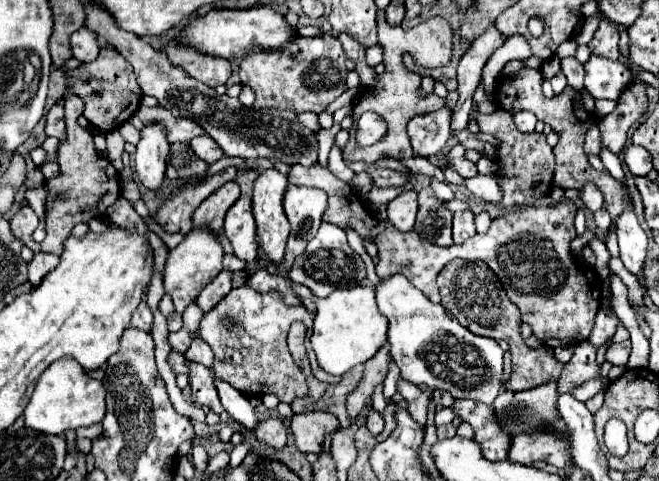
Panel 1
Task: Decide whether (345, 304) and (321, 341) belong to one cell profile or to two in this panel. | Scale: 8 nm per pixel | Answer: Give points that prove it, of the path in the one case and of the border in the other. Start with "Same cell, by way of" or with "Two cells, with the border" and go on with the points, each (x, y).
Same cell, by way of (335, 323)

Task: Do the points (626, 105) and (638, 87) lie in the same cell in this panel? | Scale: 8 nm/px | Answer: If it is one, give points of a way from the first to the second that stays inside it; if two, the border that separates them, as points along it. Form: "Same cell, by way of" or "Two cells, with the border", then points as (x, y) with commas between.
Same cell, by way of (638, 107)

